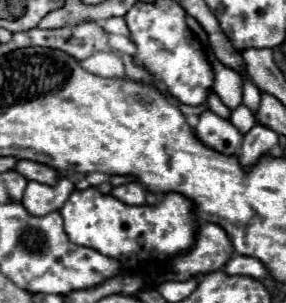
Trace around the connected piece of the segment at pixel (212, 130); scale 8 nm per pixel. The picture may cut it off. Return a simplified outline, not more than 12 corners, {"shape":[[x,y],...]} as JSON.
{"shape":[[200,114],[194,132],[206,146],[236,154],[242,134],[232,122],[214,114]]}

